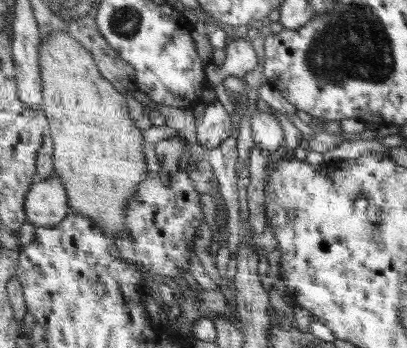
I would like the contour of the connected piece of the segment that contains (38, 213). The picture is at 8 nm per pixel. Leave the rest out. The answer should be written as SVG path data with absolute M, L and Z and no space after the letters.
M53 176L34 183L26 196L26 217L31 229L58 225L66 219L70 205L63 183Z

